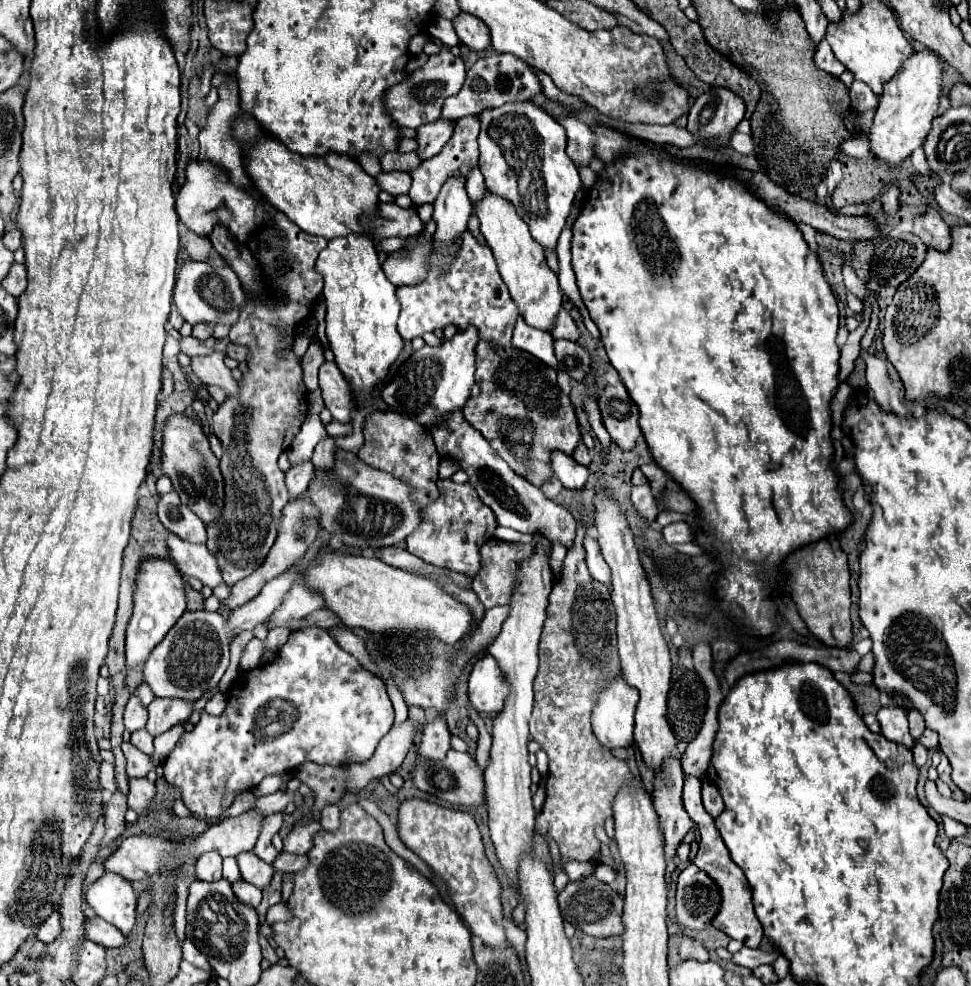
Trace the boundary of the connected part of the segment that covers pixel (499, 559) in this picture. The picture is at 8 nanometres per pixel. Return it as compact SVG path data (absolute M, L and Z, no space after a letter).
M492 538L480 548L480 554L482 570L472 580L472 590L486 608L508 604L514 588L514 574L518 564L532 554L532 544Z

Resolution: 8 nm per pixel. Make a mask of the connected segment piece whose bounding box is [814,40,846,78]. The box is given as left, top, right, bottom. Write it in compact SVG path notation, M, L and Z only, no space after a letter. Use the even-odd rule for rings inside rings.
M824 40L824 42L820 42L820 46L816 48L814 62L816 62L816 66L818 66L820 70L828 72L828 74L830 74L830 76L834 76L834 78L840 78L840 74L844 74L844 72L846 72L844 64L840 64L840 62L834 58L834 54L832 54L832 50L830 50L830 46L828 46L828 42L826 42L826 40Z

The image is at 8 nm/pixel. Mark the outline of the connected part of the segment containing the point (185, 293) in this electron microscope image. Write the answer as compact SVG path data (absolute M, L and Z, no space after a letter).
M186 260L180 266L176 288L174 288L174 304L180 316L190 322L192 326L198 322L214 322L214 324L228 324L232 326L238 320L238 312L246 302L246 292L242 284L238 286L238 276L232 268L212 268L206 262Z

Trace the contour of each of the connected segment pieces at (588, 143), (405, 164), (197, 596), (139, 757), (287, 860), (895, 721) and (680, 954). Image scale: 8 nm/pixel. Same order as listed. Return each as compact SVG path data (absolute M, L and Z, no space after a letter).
M574 116L562 118L560 124L566 128L568 156L572 158L572 162L576 164L576 168L588 166L590 164L590 158L594 156L594 146L596 146L596 140L592 138L590 128L586 124L582 124Z
M386 152L380 158L380 164L382 164L382 170L406 170L406 172L410 172L412 168L416 168L420 164L420 160L416 158L414 152L410 152L410 154Z
M186 584L186 594L188 594L188 610L204 610L204 596L202 596L202 592L196 592L196 590L192 590Z
M124 742L122 744L122 752L128 760L128 766L126 766L126 772L130 778L142 778L146 776L150 770L154 770L154 764L150 760L150 756L146 756L144 752L140 752L136 746Z
M282 852L274 862L274 868L280 872L296 872L302 870L304 866L306 866L306 856L294 856L288 852Z
M884 706L878 710L878 722L882 728L882 734L898 744L904 744L908 748L914 746L914 738L908 732L908 714L906 710L898 706Z
M686 934L670 936L670 940L668 940L668 964L674 966L674 964L688 960L688 958L694 958L700 962L708 960L710 954L708 954L708 948L704 946L704 942L700 938L692 938Z

